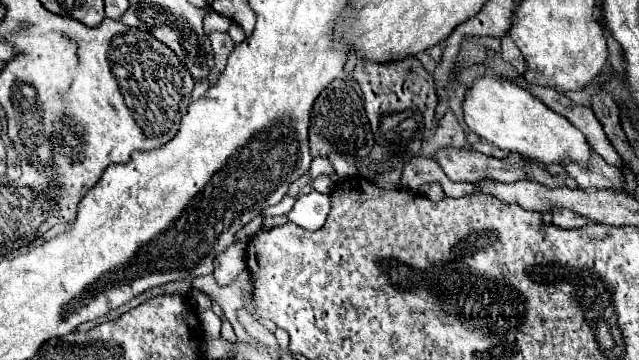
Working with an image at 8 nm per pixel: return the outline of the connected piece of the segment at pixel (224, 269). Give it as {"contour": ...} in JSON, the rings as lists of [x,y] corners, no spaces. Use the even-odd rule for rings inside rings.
{"contour":[[[236,240],[214,260],[214,278],[220,286],[230,284],[246,268],[246,242]]]}

